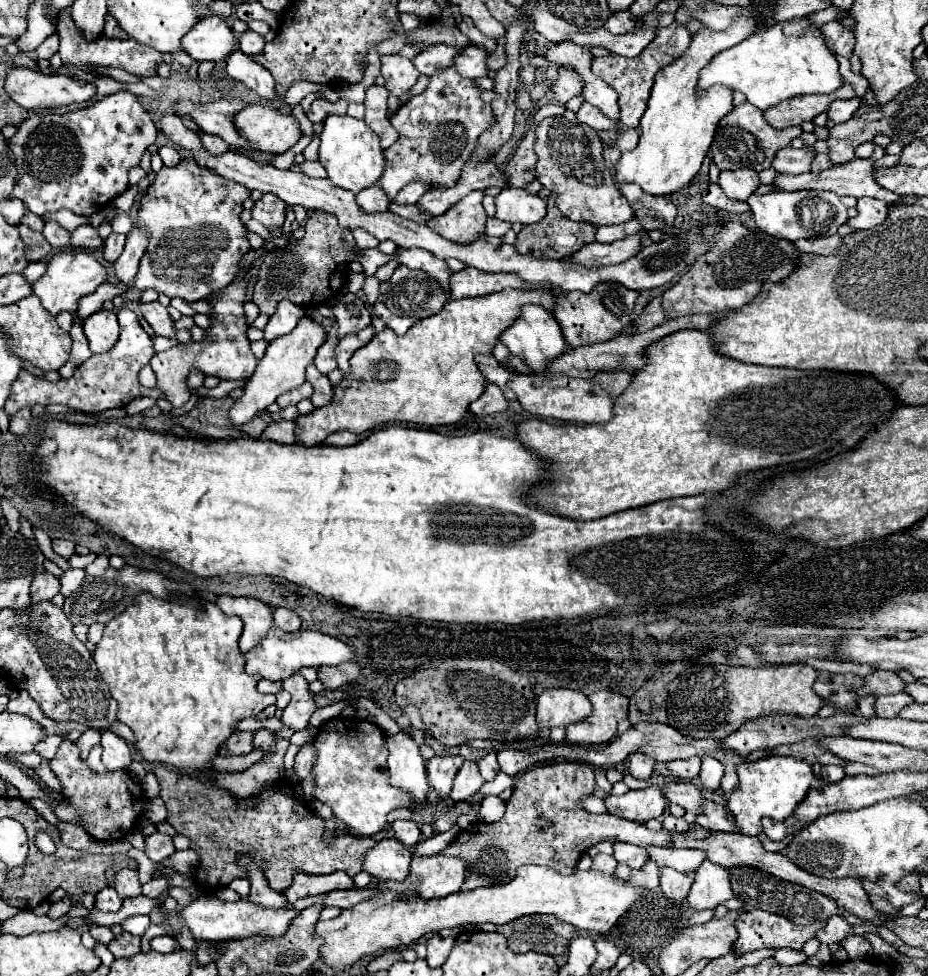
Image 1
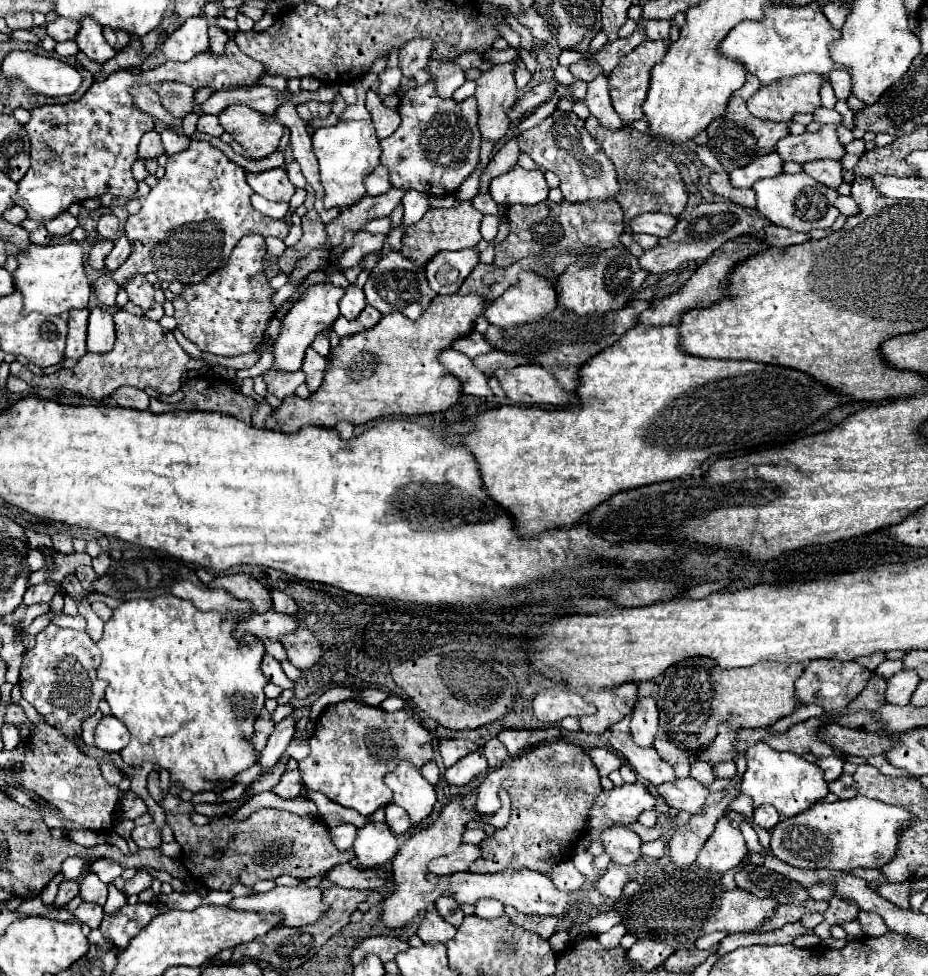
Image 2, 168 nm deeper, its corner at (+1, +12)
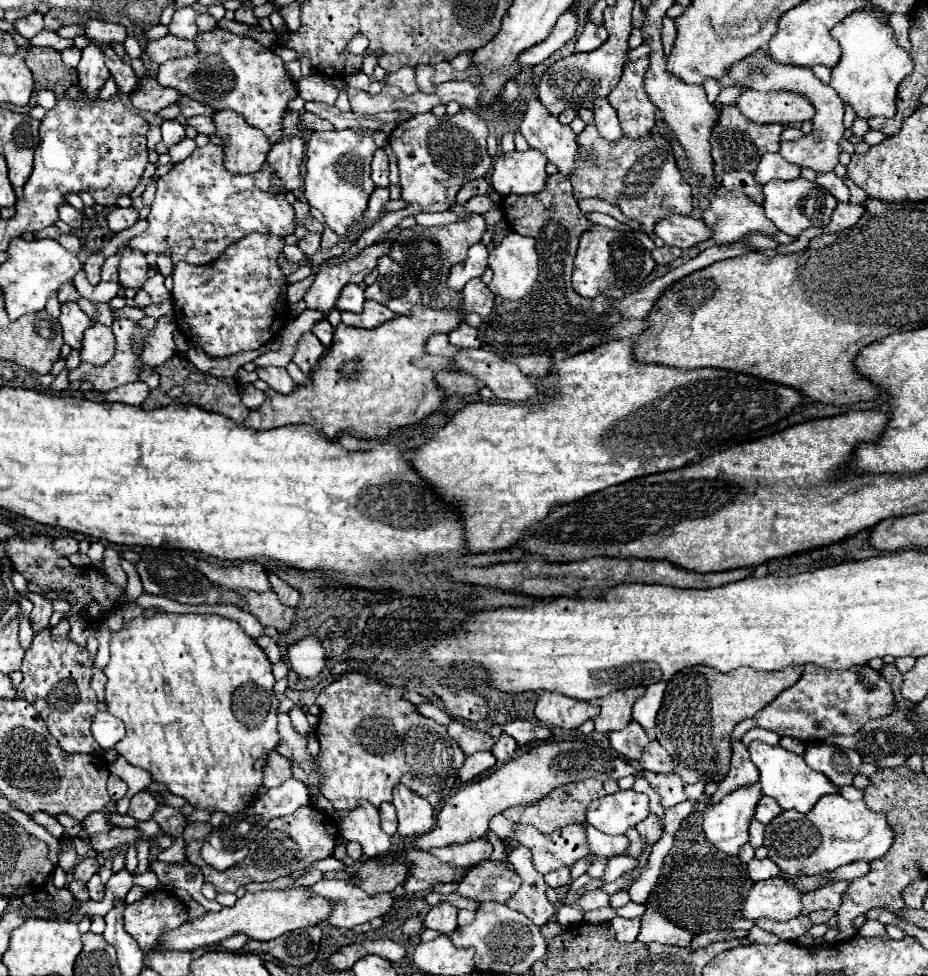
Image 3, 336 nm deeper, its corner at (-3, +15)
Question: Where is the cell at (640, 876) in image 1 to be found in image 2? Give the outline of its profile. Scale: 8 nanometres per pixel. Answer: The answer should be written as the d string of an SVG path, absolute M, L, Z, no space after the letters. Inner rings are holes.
M610 865L594 883L594 887L604 893L608 899L618 899L622 895L622 887L630 881L628 873L624 873L624 867Z

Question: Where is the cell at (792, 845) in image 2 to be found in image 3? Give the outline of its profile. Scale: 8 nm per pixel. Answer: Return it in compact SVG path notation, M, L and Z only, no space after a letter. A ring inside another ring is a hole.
M840 794L822 796L808 814L800 814L794 810L782 812L766 826L764 832L764 844L770 850L768 858L790 876L814 876L826 870L836 870L856 860L872 862L882 858L892 846L892 842L894 832L882 812L870 810L864 800L850 802Z

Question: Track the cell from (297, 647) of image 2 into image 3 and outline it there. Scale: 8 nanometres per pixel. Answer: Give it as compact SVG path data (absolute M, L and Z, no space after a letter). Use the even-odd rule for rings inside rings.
M244 592L244 596L248 596L248 600L252 600L252 608L248 612L252 612L260 624L264 626L272 626L278 632L288 632L296 620L294 616L294 608L286 608L278 602L276 592Z

